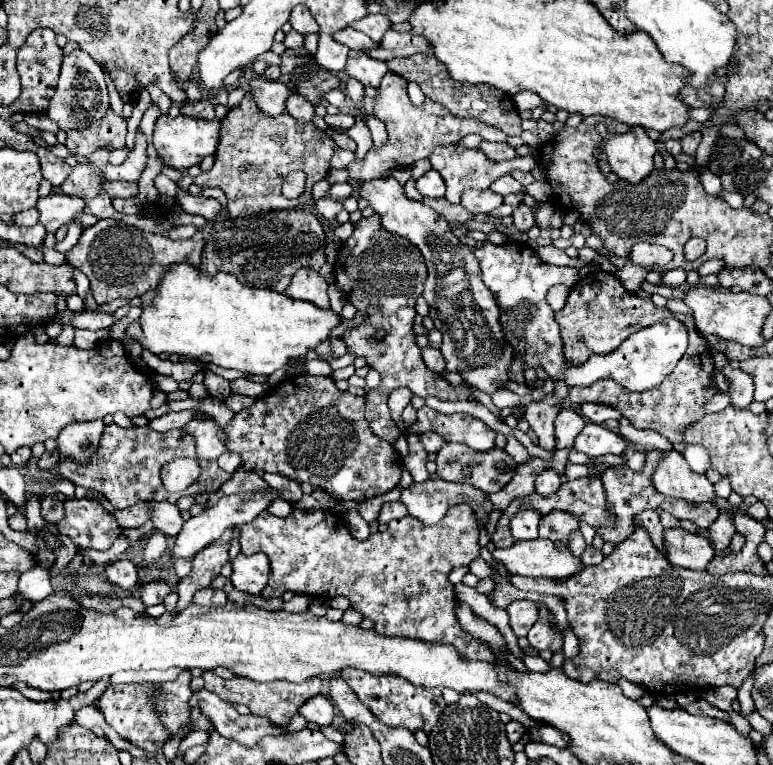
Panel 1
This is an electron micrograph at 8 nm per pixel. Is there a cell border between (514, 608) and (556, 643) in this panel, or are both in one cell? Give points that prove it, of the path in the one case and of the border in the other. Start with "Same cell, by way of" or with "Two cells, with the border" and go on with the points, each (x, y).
Two cells, with the border (527, 637), (528, 633), (530, 632), (530, 629), (532, 629), (532, 627), (538, 622), (539, 604)

